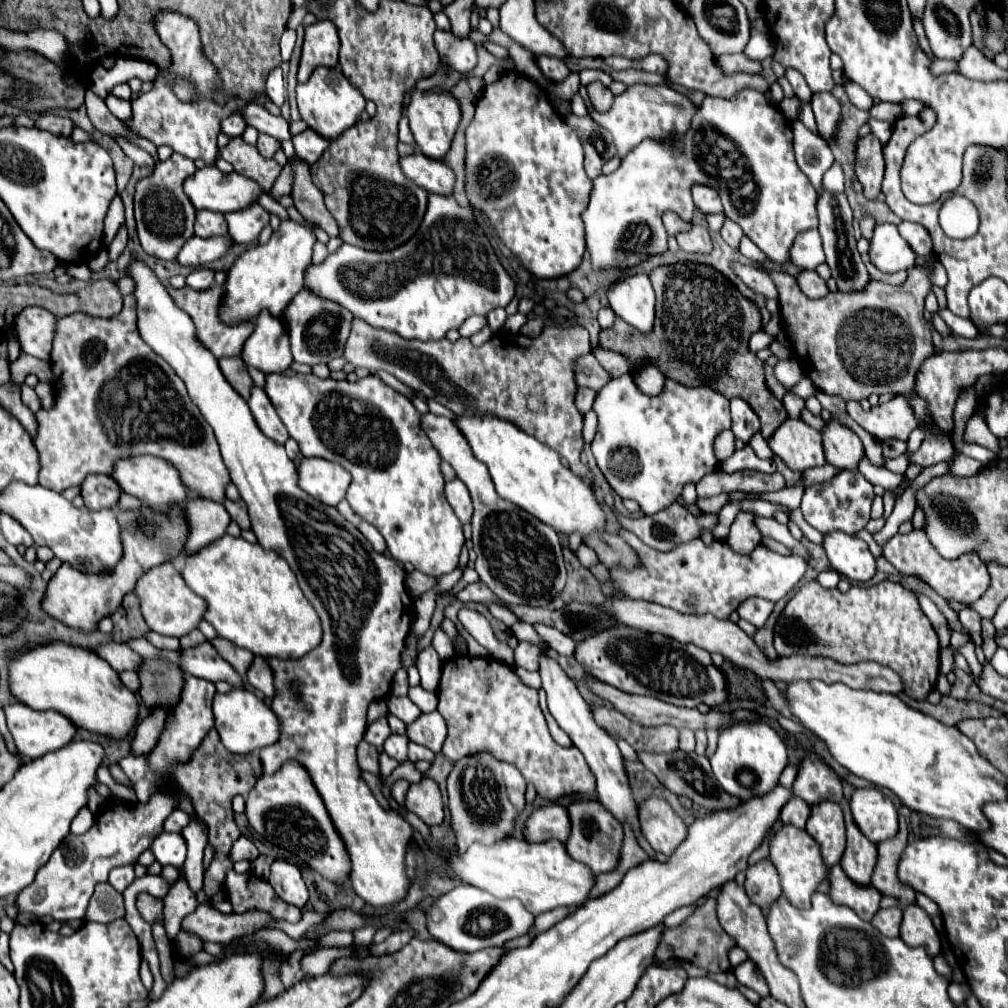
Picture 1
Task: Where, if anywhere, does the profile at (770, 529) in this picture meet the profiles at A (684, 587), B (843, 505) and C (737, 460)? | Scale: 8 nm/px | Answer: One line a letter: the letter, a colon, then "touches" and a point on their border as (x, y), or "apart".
A: touches (800, 557)
B: apart
C: apart

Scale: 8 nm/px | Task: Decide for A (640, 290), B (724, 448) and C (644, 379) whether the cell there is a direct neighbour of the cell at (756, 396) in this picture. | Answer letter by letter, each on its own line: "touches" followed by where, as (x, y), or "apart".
A: touches (654, 313)
B: apart
C: touches (659, 369)

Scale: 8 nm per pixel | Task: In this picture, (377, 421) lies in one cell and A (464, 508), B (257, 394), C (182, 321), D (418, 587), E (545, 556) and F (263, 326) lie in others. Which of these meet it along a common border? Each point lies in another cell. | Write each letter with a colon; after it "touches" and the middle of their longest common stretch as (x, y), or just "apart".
A: touches (451, 505)
B: touches (276, 412)
C: touches (393, 557)
D: touches (426, 573)
E: touches (429, 439)
F: touches (277, 372)

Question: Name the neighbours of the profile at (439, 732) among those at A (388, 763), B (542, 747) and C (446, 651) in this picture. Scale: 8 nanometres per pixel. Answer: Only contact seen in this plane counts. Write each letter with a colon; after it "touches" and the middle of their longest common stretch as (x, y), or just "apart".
A: apart
B: touches (446, 728)
C: apart

